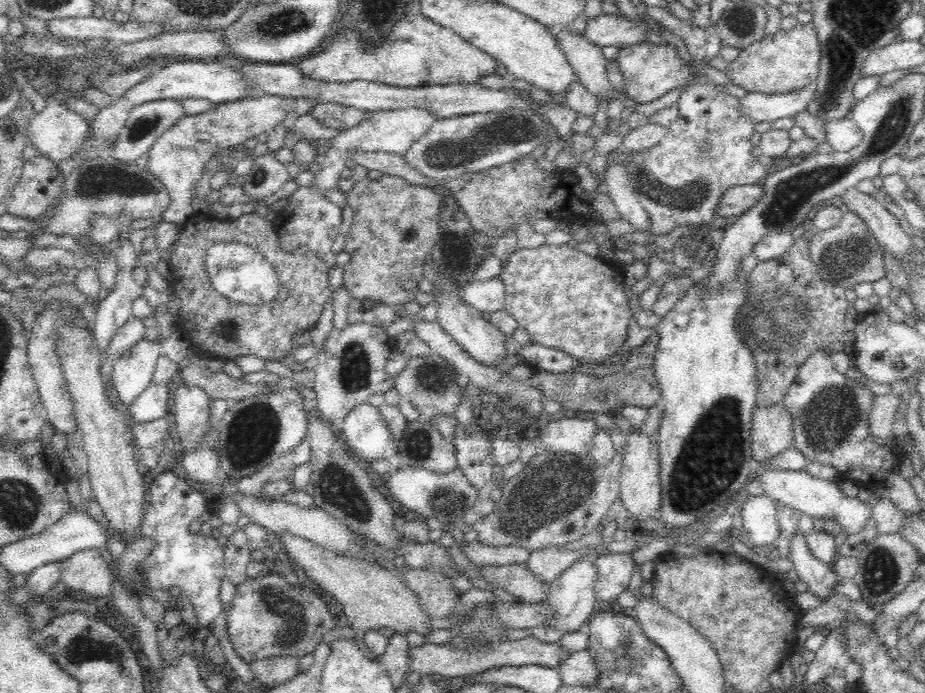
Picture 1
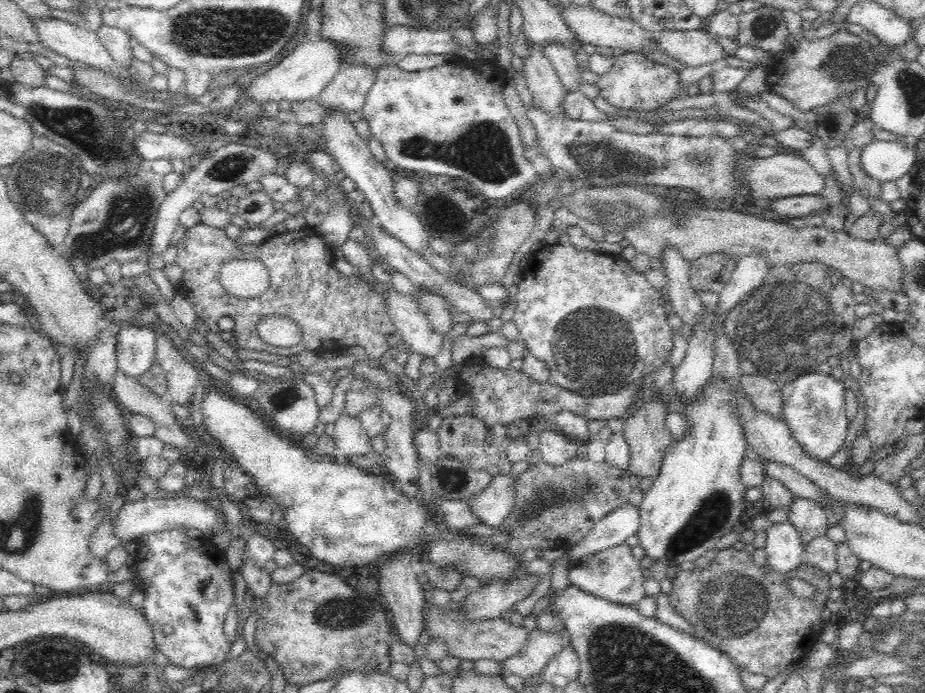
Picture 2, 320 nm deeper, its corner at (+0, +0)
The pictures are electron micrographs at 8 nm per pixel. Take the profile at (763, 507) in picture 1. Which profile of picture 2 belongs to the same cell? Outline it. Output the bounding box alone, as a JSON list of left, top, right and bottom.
[766,521,803,574]

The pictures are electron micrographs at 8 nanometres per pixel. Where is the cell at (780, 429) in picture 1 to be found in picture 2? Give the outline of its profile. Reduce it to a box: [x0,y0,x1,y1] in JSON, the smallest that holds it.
[741,375,783,419]

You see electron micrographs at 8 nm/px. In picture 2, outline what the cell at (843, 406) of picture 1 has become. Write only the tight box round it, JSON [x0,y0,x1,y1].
[781,370,848,460]

